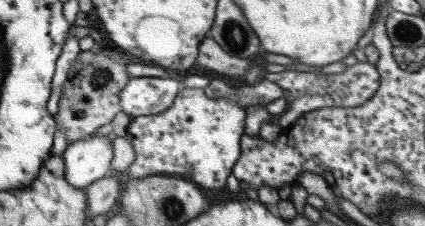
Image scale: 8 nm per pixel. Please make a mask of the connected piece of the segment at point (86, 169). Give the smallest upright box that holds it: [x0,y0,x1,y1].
[62,132,112,189]

